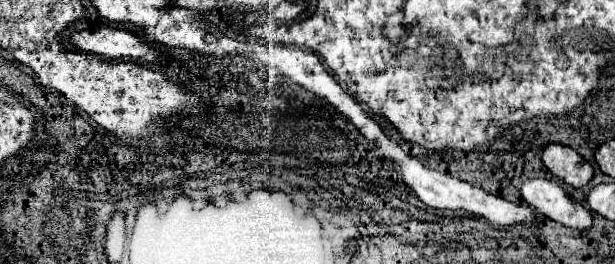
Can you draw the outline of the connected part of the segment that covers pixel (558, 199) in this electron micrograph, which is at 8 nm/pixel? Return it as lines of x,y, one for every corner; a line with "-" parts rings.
529,178
521,186
521,196
533,210
541,212
549,220
577,230
587,230
591,226
591,212
579,202
571,200
553,180

